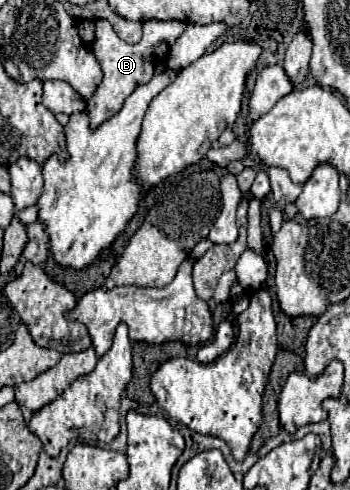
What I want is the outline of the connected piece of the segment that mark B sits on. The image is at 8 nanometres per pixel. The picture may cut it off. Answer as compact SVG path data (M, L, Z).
M97 19L95 25L97 25L97 29L95 29L95 41L91 45L91 51L95 53L95 57L99 59L99 63L103 67L103 81L97 87L97 91L87 99L87 115L91 119L91 125L99 127L105 119L115 115L123 107L123 101L135 91L137 85L143 85L153 77L155 63L165 57L169 47L175 43L175 39L187 27L187 23L183 23L183 21L155 21L155 19L145 21L143 23L143 37L137 45L125 43L113 31L111 23L105 19Z

